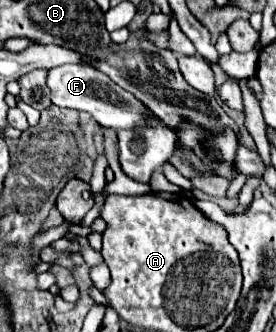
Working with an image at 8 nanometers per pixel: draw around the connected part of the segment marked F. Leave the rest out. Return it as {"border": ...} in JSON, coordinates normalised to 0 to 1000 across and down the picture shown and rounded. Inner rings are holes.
{"border":[[[221,196],[221,202],[192,202],[178,214],[170,232],[170,256],[185,268],[185,304],[214,322],[257,322],[279,334],[315,334],[366,383],[409,383],[409,389],[496,389],[496,377],[525,377],[525,328],[540,328],[533,316],[518,316],[511,304],[496,304],[496,292],[482,292],[475,280],[453,280],[453,268],[438,268],[431,256],[417,256],[409,244],[395,244],[388,226],[373,226],[366,214],[315,202],[315,196]],[[417,274],[431,286],[431,316],[402,316],[388,304],[388,280]]]}

